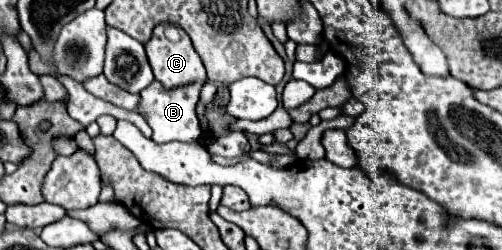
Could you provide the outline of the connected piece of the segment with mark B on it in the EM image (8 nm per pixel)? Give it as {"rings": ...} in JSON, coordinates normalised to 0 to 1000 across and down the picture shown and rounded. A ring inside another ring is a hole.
{"rings":[[[303,328],[303,344],[287,352],[279,376],[279,420],[275,448],[291,480],[303,516],[301,556],[315,576],[323,568],[390,568],[402,536],[394,464],[390,464],[390,416],[398,400],[398,360],[406,328],[371,336],[363,352],[323,352],[323,336]]]}

